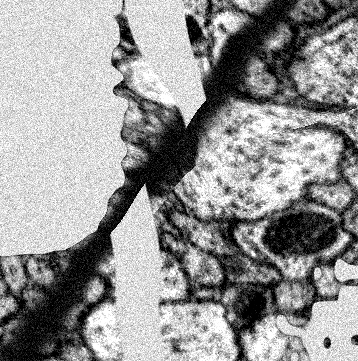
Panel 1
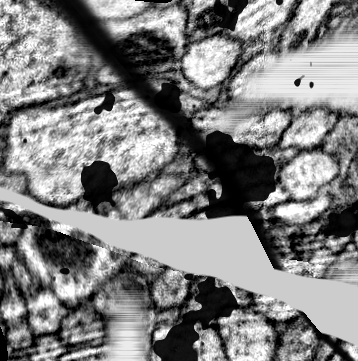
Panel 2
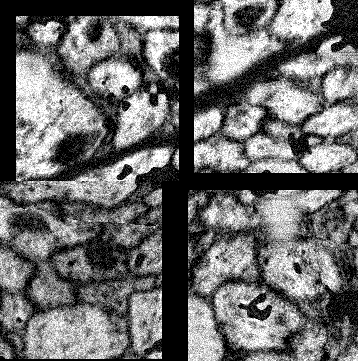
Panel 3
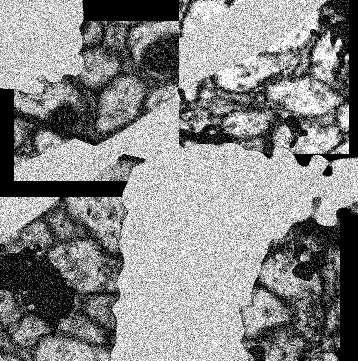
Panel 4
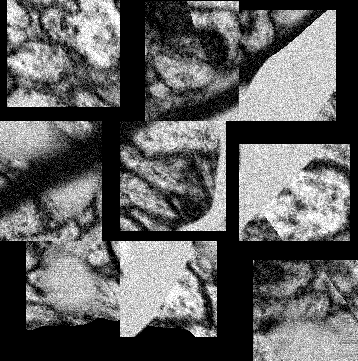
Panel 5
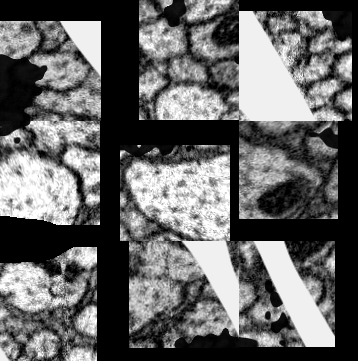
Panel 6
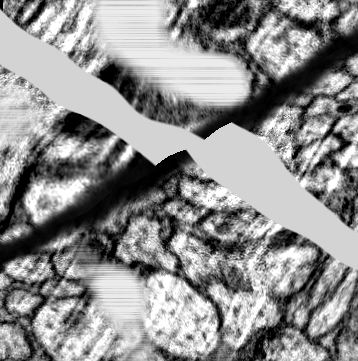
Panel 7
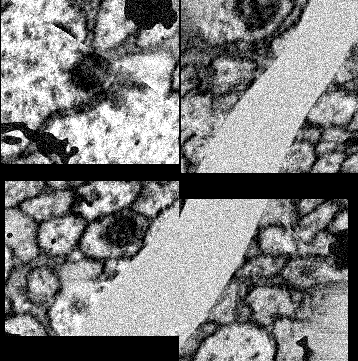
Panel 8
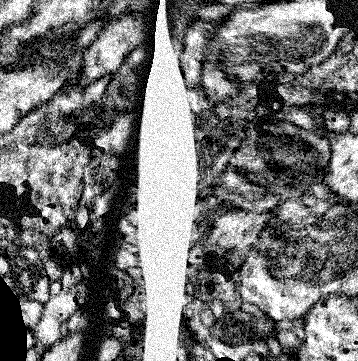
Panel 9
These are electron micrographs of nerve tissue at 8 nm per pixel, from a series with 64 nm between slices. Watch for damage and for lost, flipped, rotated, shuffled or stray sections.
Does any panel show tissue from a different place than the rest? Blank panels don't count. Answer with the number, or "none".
9

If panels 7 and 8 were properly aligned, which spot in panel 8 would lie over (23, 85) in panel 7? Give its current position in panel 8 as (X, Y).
(21, 41)

